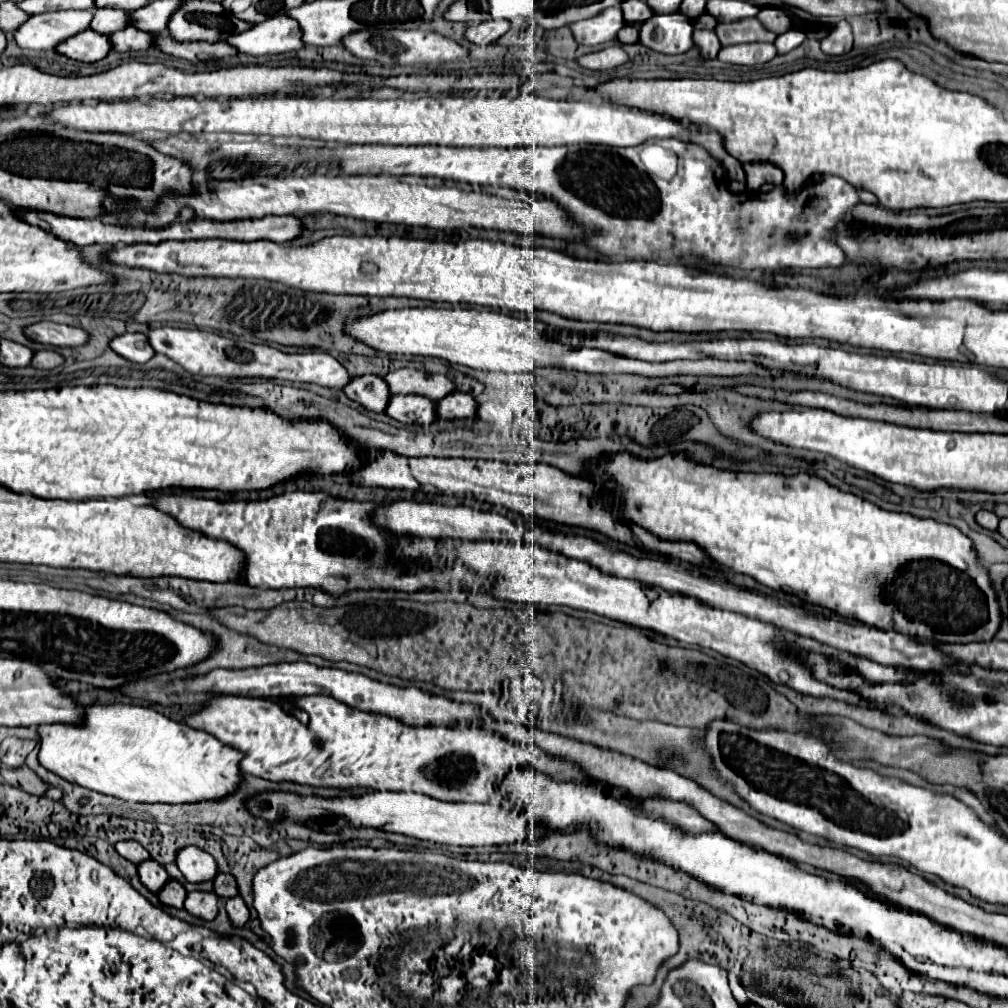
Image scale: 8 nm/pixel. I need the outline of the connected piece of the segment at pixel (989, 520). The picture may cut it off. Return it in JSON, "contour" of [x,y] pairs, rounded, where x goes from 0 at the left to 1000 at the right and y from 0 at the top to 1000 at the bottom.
{"contour":[[[970,507],[968,509],[968,517],[974,521],[974,523],[978,523],[978,525],[988,525],[990,523],[990,513],[984,509],[984,507]]]}

